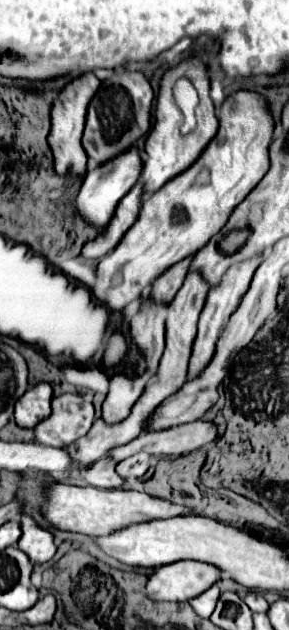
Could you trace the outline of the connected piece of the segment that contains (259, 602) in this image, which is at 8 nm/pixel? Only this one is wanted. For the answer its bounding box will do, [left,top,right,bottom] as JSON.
[245,591,269,613]

